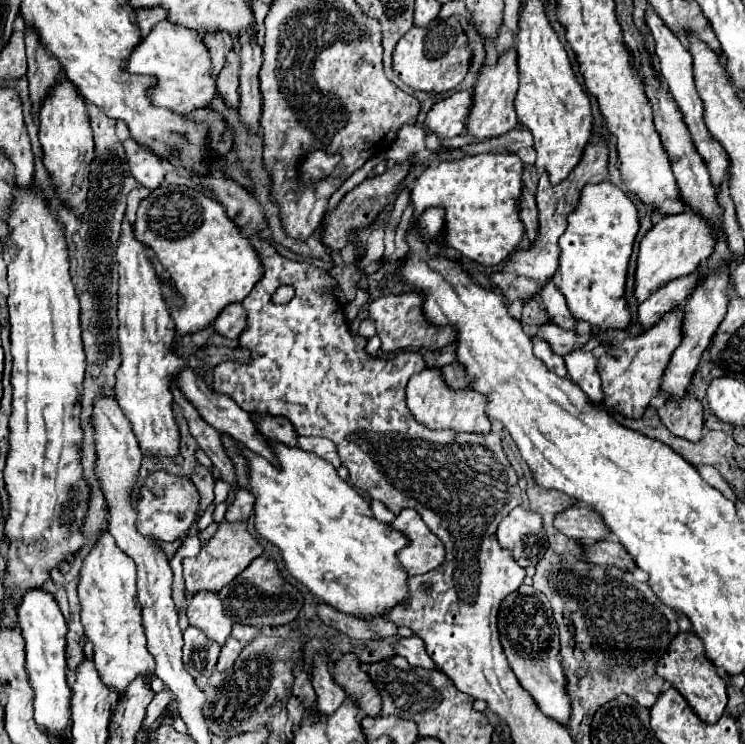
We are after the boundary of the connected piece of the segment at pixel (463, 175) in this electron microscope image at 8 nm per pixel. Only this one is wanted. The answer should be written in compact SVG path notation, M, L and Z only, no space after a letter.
M510 152L444 160L438 166L428 166L416 178L412 186L414 214L428 206L446 208L444 244L484 266L496 266L518 248L524 236L524 224L518 216L522 174L524 162Z

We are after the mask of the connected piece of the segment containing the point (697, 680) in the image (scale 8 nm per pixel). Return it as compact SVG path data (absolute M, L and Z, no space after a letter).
M680 632L678 638L670 644L670 650L662 656L662 662L658 662L658 674L668 680L690 704L690 708L708 724L716 724L720 716L726 710L728 694L726 694L726 682L722 676L718 676L716 666L706 660L704 644L694 632Z

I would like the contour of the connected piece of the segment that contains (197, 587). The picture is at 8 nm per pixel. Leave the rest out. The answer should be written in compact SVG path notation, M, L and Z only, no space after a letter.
M220 522L216 534L210 542L200 550L194 558L184 558L184 578L186 578L186 592L194 596L198 592L220 592L226 584L230 584L256 556L262 554L262 546L248 534L246 522Z

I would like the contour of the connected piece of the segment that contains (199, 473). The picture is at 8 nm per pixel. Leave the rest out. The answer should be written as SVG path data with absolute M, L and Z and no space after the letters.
M198 466L196 472L194 472L192 482L196 484L196 488L200 492L200 507L197 517L197 519L200 519L203 513L206 512L206 508L214 500L214 478L212 478L212 474L204 466Z

